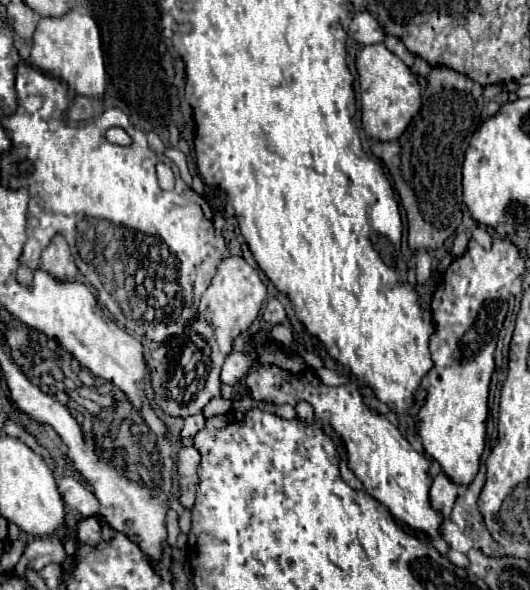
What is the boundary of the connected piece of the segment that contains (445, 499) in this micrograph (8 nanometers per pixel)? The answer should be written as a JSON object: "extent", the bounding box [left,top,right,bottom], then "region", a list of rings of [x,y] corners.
{"extent":[430,473,458,517],"region":[[[438,473],[434,477],[432,489],[430,489],[432,507],[438,509],[444,517],[448,517],[452,513],[456,497],[458,497],[458,485],[454,481],[448,481],[448,477],[444,477],[444,473]]]}

